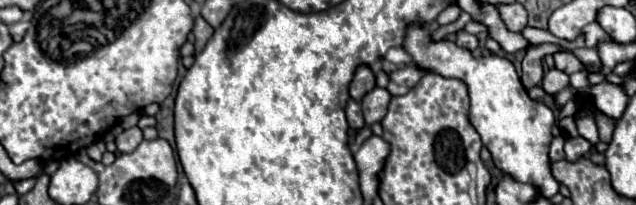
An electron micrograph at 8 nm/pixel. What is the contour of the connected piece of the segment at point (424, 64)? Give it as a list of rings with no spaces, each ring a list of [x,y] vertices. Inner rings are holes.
[[[424,23],[408,25],[402,49],[418,69],[466,83],[470,95],[470,123],[480,133],[484,147],[490,151],[500,171],[550,171],[548,147],[552,141],[554,115],[550,107],[528,97],[514,65],[506,57],[488,55],[476,59],[468,49],[460,49],[452,41],[432,41],[430,27]]]

